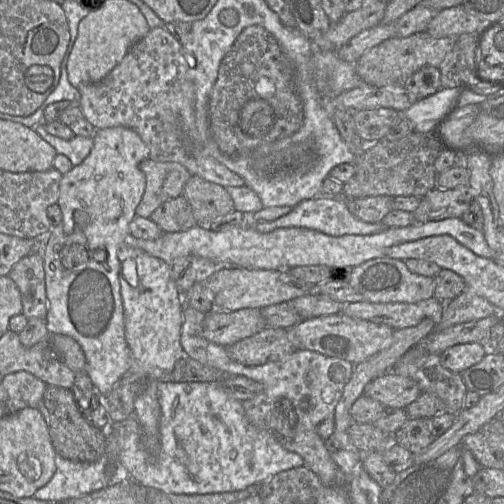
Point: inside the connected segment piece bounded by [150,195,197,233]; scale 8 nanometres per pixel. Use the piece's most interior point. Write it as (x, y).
(165, 216)

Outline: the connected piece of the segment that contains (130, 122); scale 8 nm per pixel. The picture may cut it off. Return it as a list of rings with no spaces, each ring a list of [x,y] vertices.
[[[157,27],[150,29],[149,33],[136,42],[124,58],[118,63],[115,68],[101,81],[97,83],[86,84],[78,88],[80,93],[79,107],[83,112],[84,118],[86,118],[97,130],[110,128],[110,127],[126,127],[134,130],[142,139],[142,141],[147,145],[150,151],[149,157],[157,162],[177,162],[182,164],[191,175],[196,175],[204,180],[219,184],[223,187],[233,186],[233,187],[242,187],[245,186],[244,179],[238,174],[230,171],[222,163],[218,162],[212,156],[206,153],[202,143],[197,140],[197,128],[195,125],[195,102],[196,102],[196,89],[193,83],[193,71],[191,68],[195,66],[194,56],[189,56],[181,45],[180,41],[168,32],[164,27]]]

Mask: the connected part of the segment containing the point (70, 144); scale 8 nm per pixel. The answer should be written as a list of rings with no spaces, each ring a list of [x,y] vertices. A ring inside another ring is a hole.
[[[43,124],[34,127],[38,133],[47,143],[55,148],[58,154],[63,154],[69,158],[73,166],[81,164],[91,152],[94,139],[82,136],[74,136],[70,140],[65,140],[49,134]]]

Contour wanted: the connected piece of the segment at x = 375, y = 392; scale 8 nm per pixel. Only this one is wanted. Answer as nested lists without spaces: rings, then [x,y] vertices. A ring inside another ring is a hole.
[[[391,371],[368,384],[364,394],[379,401],[386,409],[405,409],[418,399],[422,390],[413,379]]]

